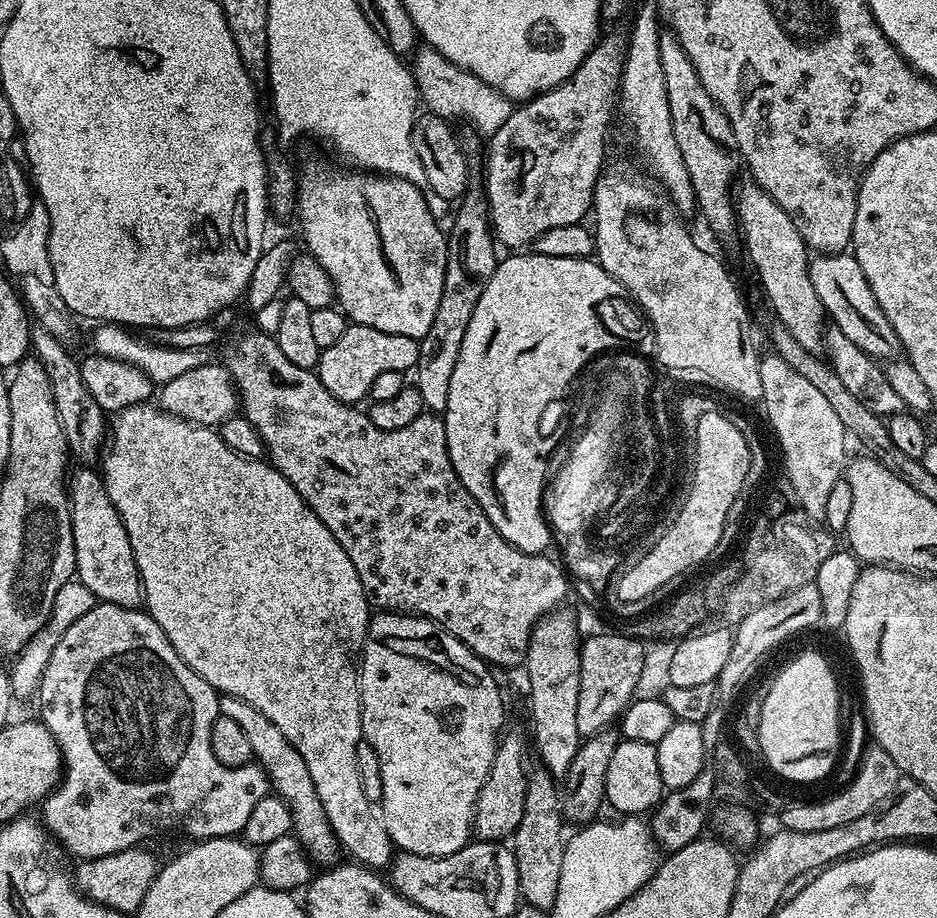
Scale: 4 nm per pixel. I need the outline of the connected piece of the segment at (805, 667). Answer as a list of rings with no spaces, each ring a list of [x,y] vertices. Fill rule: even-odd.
[[[804,652],[794,657],[770,680],[768,688],[758,726],[763,762],[796,784],[822,779],[837,767],[842,752],[840,688],[827,658],[820,652]]]

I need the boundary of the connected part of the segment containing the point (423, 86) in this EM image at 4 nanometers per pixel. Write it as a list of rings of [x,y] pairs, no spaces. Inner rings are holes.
[[[427,46],[417,47],[411,57],[410,67],[416,80],[416,88],[420,91],[423,107],[435,116],[445,117],[452,122],[469,120],[477,128],[473,129],[484,138],[491,138],[498,126],[502,126],[502,122],[510,118],[513,101],[502,95],[498,89],[482,82],[482,78],[478,78],[473,72],[462,70],[454,62],[438,54],[438,50]]]

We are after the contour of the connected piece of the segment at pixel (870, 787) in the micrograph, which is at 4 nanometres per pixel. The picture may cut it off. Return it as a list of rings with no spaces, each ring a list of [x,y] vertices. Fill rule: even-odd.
[[[875,742],[869,743],[865,747],[859,768],[853,773],[849,783],[836,790],[840,792],[826,797],[825,800],[816,800],[813,804],[790,805],[780,816],[781,825],[806,834],[814,834],[814,830],[831,830],[834,826],[846,826],[846,822],[854,822],[854,818],[870,814],[870,810],[874,810],[878,802],[890,798],[890,793],[894,791],[894,786],[898,786],[901,778],[902,773],[898,770],[894,758],[890,758],[890,754],[882,750],[882,746]]]

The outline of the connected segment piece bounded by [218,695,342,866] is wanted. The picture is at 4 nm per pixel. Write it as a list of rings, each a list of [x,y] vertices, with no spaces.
[[[221,695],[218,700],[218,712],[221,716],[234,718],[234,722],[242,726],[242,731],[250,741],[255,763],[259,764],[268,775],[271,791],[292,807],[294,835],[304,847],[305,856],[316,866],[335,865],[341,859],[342,847],[328,821],[326,810],[322,808],[322,802],[318,800],[318,790],[314,790],[314,778],[310,778],[310,770],[306,770],[306,762],[302,762],[302,754],[298,754],[298,750],[294,750],[286,734],[282,734],[282,730],[278,730],[278,726],[274,726],[274,722],[270,722],[266,714],[254,710],[250,702]]]

